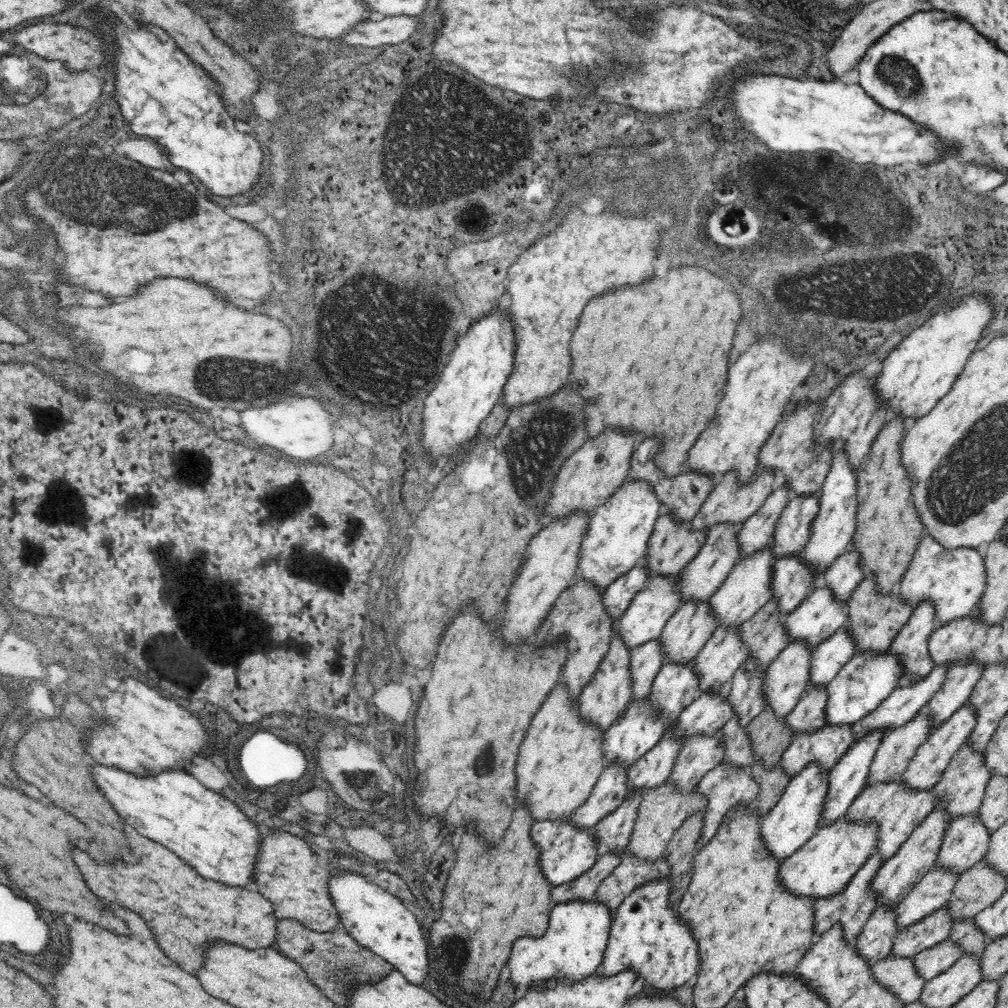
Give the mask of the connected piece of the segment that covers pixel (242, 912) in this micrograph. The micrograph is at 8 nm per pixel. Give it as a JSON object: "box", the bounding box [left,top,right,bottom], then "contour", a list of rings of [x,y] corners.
{"box":[76,826,280,976],"contour":[[[128,826],[126,832],[132,850],[138,854],[138,862],[100,864],[82,848],[76,848],[76,866],[80,866],[88,888],[92,888],[98,898],[106,900],[110,906],[128,908],[154,926],[164,952],[188,974],[198,976],[206,964],[206,952],[212,944],[224,942],[248,950],[276,946],[280,920],[276,918],[272,900],[250,888],[230,888],[226,884],[206,880],[176,852],[166,850],[164,844],[138,834],[132,826]]]}

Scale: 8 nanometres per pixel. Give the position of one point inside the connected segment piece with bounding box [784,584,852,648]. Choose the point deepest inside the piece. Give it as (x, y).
(821, 614)

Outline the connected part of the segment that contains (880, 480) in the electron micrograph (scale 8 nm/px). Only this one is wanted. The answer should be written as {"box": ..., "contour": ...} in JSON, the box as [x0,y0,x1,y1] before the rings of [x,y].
{"box":[854,414,926,592],"contour":[[[892,414],[890,420],[880,428],[874,438],[864,462],[860,462],[858,474],[858,526],[854,534],[854,544],[864,558],[864,572],[874,572],[878,576],[880,592],[894,592],[918,548],[918,542],[926,534],[926,526],[916,510],[916,500],[912,494],[912,480],[908,468],[902,460],[902,444],[910,422],[902,414]]]}

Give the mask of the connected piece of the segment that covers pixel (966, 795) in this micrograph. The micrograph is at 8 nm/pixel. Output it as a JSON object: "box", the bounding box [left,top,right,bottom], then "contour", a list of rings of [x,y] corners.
{"box":[934,736,992,820],"contour":[[[972,736],[962,744],[960,752],[952,758],[952,764],[948,766],[948,772],[944,774],[944,778],[934,786],[938,800],[946,798],[948,800],[948,812],[952,816],[952,820],[960,814],[968,814],[968,812],[978,812],[984,796],[986,796],[986,788],[990,784],[992,778],[992,770],[986,764],[986,752],[976,752],[976,746],[972,742]]]}

